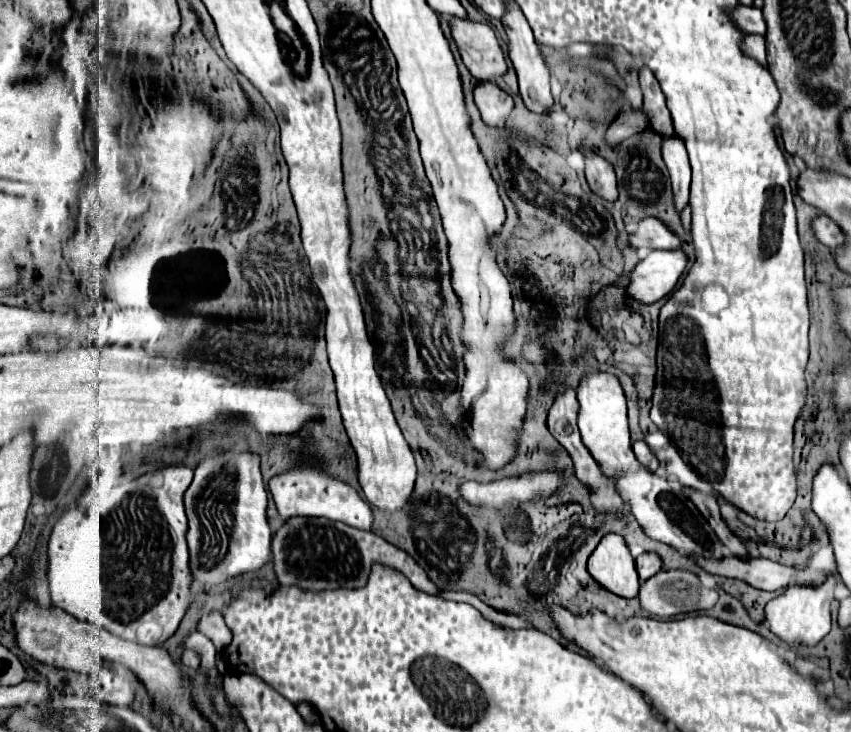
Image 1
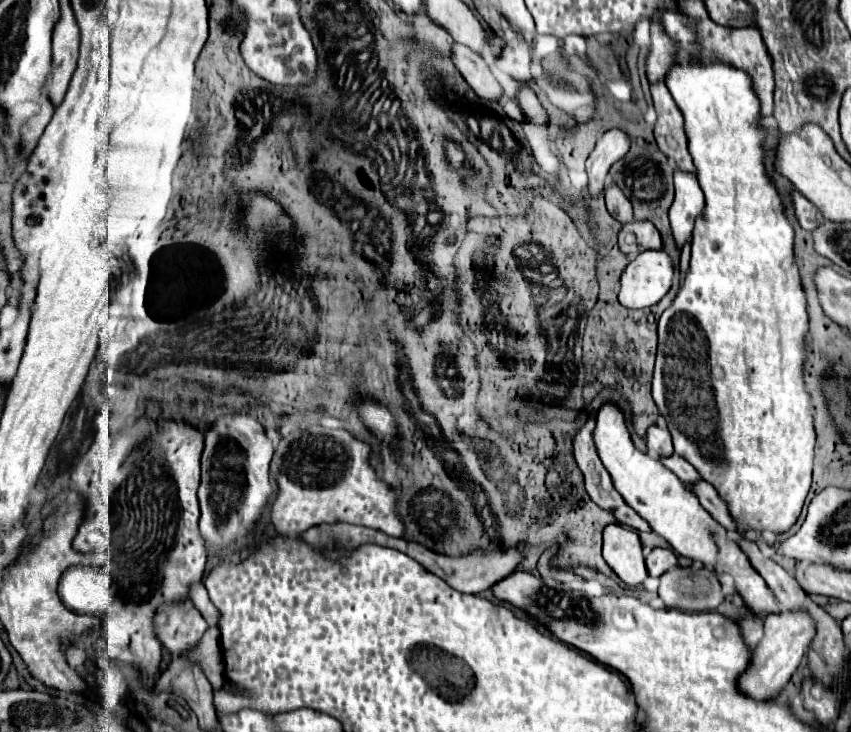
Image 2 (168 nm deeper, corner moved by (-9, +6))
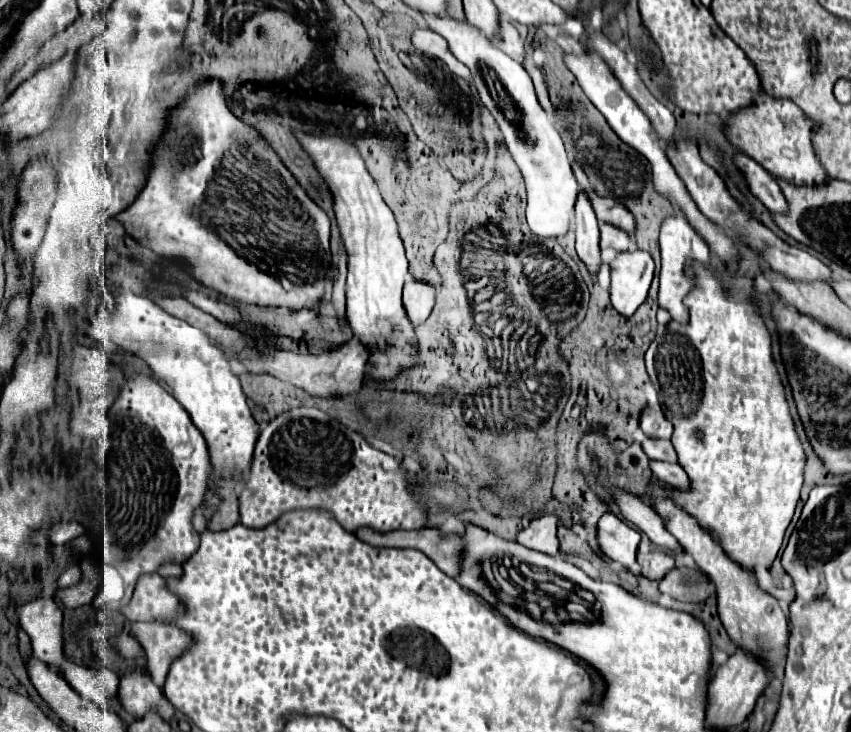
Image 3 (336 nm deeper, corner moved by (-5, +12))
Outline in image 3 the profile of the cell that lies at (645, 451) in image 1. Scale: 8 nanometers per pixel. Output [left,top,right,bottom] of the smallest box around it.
[640,405,672,439]

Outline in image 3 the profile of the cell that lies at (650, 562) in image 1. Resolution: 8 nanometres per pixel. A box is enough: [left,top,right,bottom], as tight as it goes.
[638,551,674,581]

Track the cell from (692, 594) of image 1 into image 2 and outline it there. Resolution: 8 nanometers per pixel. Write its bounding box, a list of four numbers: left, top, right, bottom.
[658,567,722,611]

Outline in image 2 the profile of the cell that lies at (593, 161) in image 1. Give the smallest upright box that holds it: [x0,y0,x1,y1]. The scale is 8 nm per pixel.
[604,183,632,223]

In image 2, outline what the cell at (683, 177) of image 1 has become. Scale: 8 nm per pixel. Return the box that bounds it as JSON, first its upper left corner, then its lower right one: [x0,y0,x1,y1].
[670,169,704,247]

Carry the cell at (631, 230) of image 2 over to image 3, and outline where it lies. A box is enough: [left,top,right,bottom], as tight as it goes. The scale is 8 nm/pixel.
[600,223,630,251]

